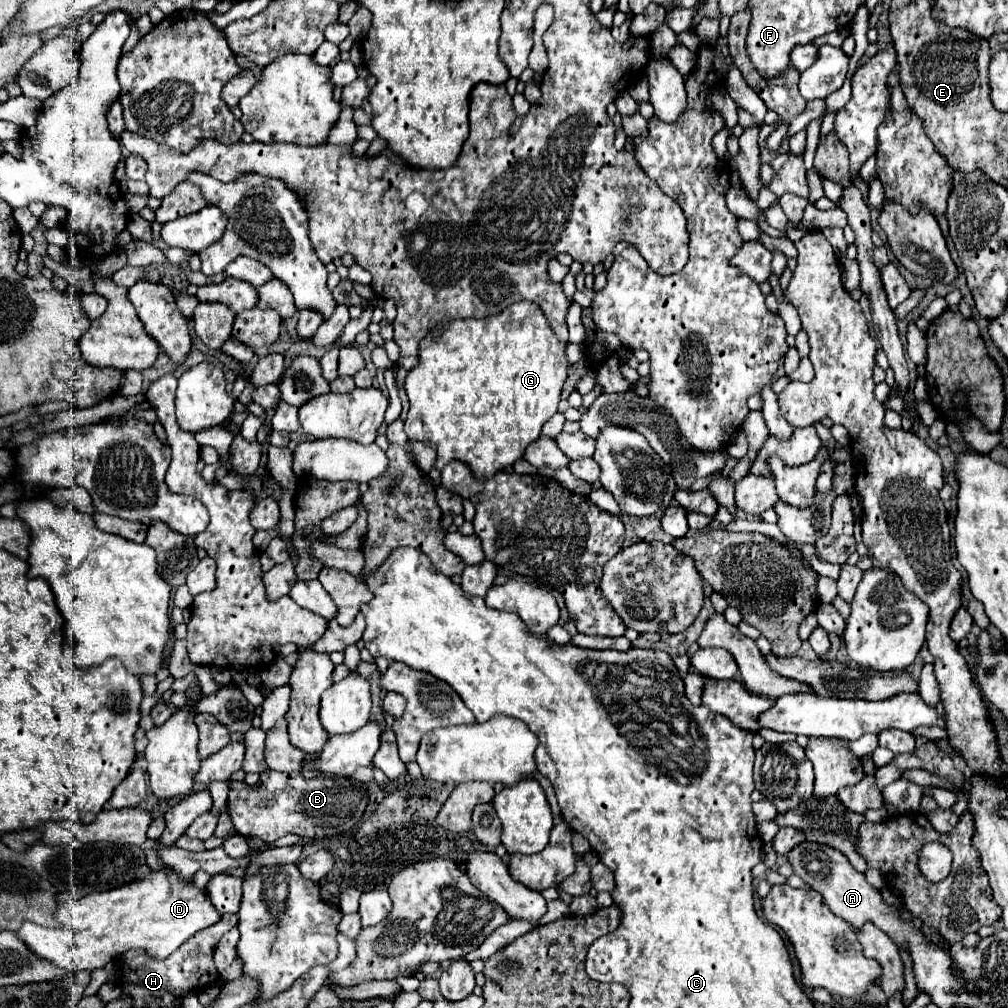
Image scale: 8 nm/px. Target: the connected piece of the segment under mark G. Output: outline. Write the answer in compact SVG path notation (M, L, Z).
M531 301L513 303L505 311L497 313L497 315L491 315L491 317L483 317L483 319L443 319L441 323L437 323L427 333L427 337L419 343L419 365L413 367L407 373L407 379L405 379L405 391L407 391L409 403L411 403L407 419L405 419L405 433L407 433L409 439L427 443L427 445L437 449L435 469L428 473L431 480L437 483L433 484L435 487L441 483L443 467L450 461L453 461L453 459L459 459L459 461L467 463L471 467L473 475L477 475L479 479L489 479L489 475L495 475L497 471L503 471L505 467L511 467L523 455L525 447L529 443L533 443L541 435L543 423L557 413L557 405L559 405L559 399L561 399L561 389L563 389L563 383L567 379L567 365L569 365L567 355L565 355L565 347L567 347L567 343L563 343L563 341L559 341L555 337L555 333L549 327L543 311L535 303L531 303Z

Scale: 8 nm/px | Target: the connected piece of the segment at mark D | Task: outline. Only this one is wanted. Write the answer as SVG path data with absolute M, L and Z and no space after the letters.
M163 867L151 869L145 877L137 877L127 885L61 903L57 909L59 929L25 921L17 935L39 957L71 973L79 973L83 969L101 969L129 949L145 949L149 957L165 959L185 939L219 919L221 913L217 913L205 887L195 887L193 877L181 879L175 871Z

